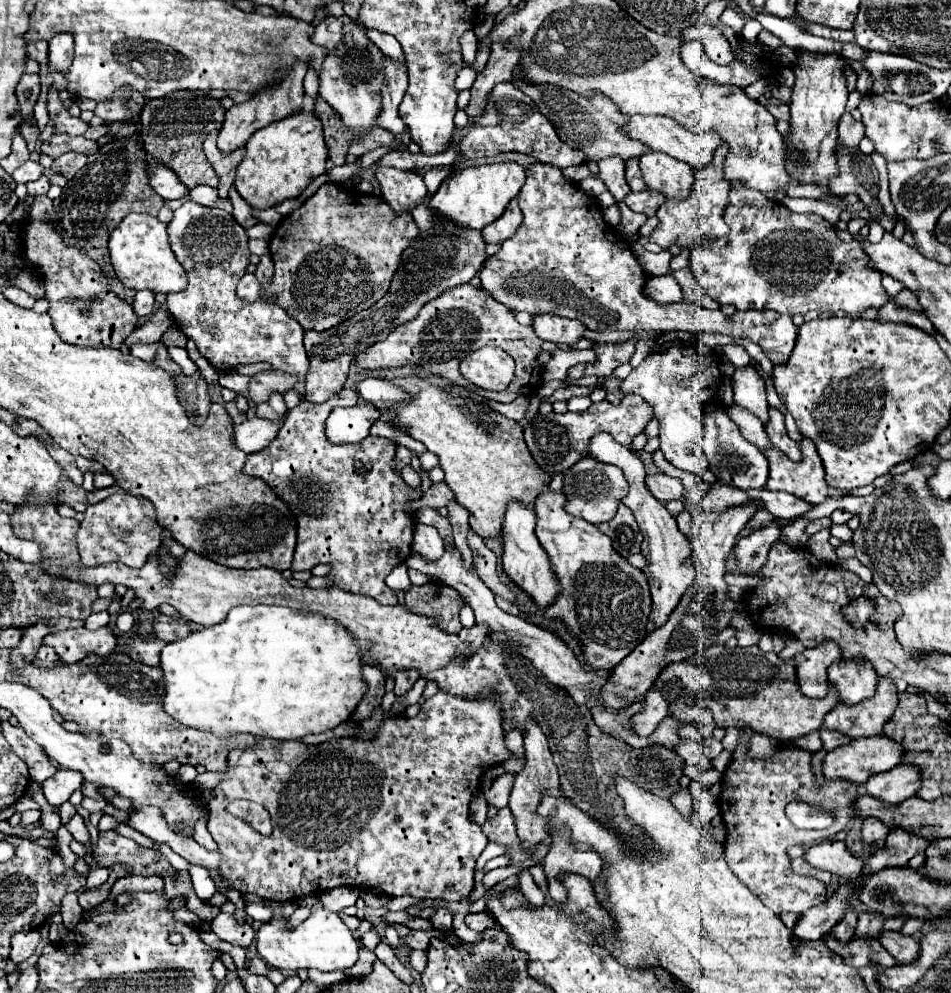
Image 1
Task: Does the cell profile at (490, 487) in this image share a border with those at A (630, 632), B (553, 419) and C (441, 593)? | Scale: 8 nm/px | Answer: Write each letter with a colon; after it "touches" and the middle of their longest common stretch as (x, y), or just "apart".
A: touches (538, 496)
B: touches (531, 454)
C: apart

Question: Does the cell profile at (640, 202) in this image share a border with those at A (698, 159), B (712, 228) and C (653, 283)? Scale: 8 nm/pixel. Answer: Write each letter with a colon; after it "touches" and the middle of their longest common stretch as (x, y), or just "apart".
A: apart
B: touches (659, 206)
C: apart

